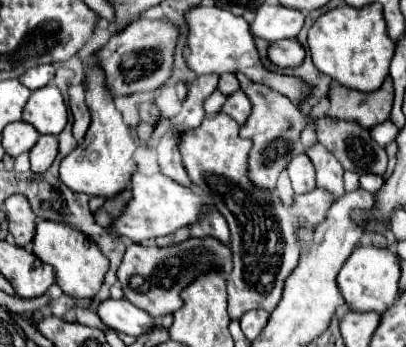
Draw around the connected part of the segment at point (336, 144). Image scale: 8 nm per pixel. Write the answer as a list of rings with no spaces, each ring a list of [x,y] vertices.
[[[330,117],[318,119],[318,141],[340,161],[344,171],[374,173],[384,177],[386,151],[360,125],[334,121]]]

